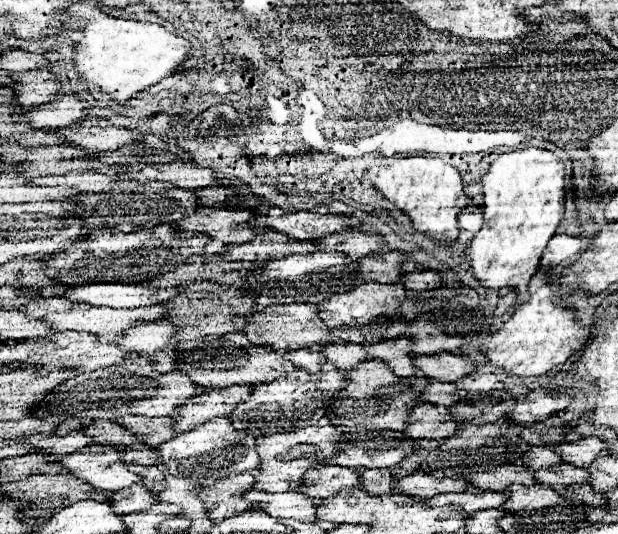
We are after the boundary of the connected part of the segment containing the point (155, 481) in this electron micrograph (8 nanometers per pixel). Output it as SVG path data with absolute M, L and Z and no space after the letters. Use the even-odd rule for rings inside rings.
M130 465L130 469L134 471L134 473L140 473L142 477L144 477L144 485L146 487L150 487L150 489L154 489L154 491L164 491L164 485L166 485L166 481L164 481L164 473L162 471L158 471L158 467L142 467L142 465Z

